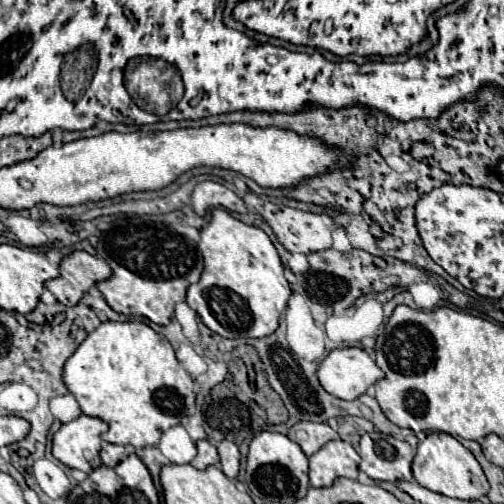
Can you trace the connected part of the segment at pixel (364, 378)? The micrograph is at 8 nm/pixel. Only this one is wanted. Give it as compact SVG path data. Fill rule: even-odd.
M335 348L317 370L319 384L341 400L355 400L385 374L361 348Z

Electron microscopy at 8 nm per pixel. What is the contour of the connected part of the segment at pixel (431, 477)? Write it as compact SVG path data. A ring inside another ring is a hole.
M431 432L423 442L419 442L413 460L413 476L423 488L439 492L449 498L479 500L489 492L487 478L475 456L461 442L457 442L453 436L445 432Z

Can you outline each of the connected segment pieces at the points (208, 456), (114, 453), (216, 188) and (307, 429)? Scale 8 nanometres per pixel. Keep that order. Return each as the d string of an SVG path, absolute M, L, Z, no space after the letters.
M197 440L197 456L193 458L191 466L203 470L207 466L219 466L217 448L209 440Z
M103 442L101 444L101 462L105 466L115 466L119 460L123 460L127 456L125 448L123 446L117 446L117 444L109 444L109 442Z
M205 180L195 186L191 196L191 206L199 216L205 214L209 208L223 208L223 206L229 212L239 212L239 214L247 212L245 202L233 190L211 180Z
M297 422L289 434L287 434L293 442L297 442L301 446L301 450L307 456L313 456L319 448L323 448L327 442L337 440L339 434L329 426L329 424L319 424L319 422Z

